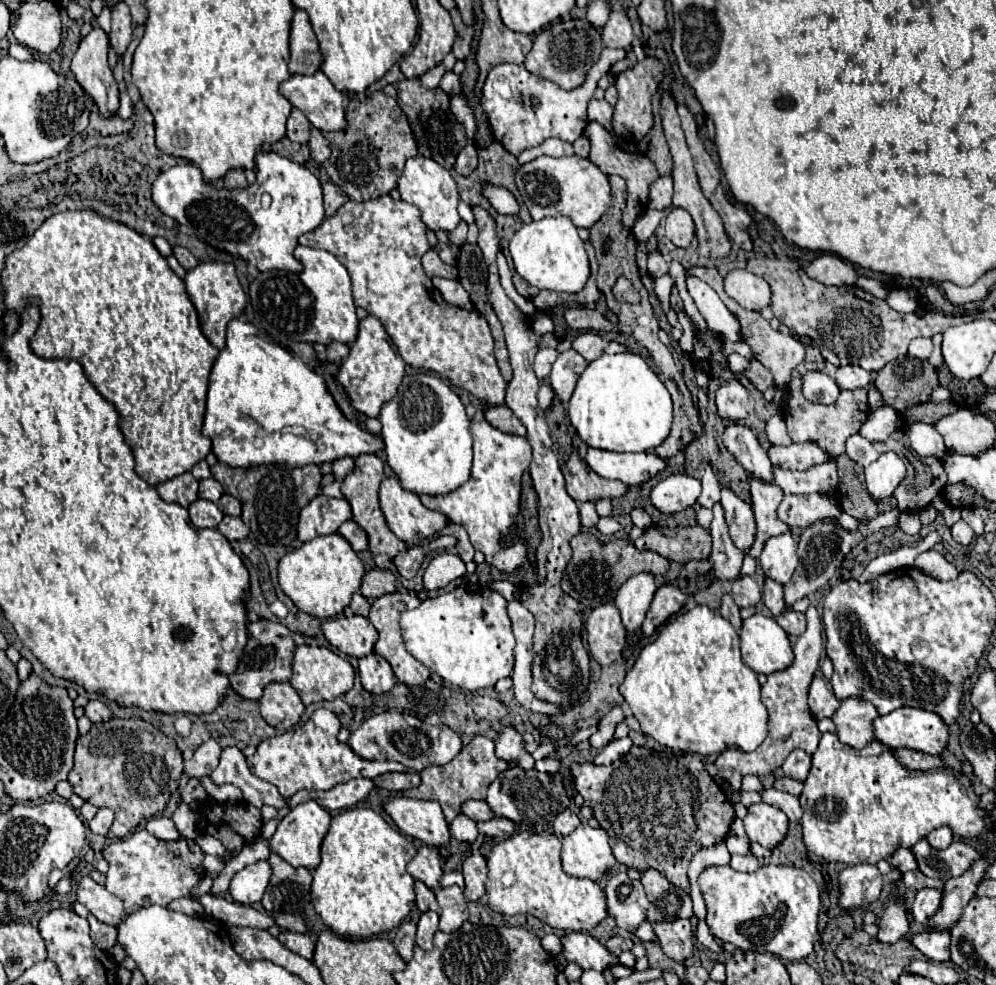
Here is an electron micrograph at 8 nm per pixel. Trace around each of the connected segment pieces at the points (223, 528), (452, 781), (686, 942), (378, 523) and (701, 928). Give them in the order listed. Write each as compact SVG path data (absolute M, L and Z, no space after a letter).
M223 516L219 528L217 528L229 542L233 540L245 540L249 536L249 528L243 524L241 518L235 516Z
M473 736L473 740L463 746L463 750L447 764L443 766L431 766L421 772L421 786L405 790L403 794L409 798L419 798L419 800L435 800L441 804L445 820L451 824L455 816L461 814L461 806L467 800L485 800L489 784L499 776L501 770L505 770L507 764L501 762L495 756L495 744L493 740L485 736Z
M687 918L671 920L671 922L651 922L657 942L661 944L663 952L677 960L685 962L693 954L693 940L691 940L691 922Z
M359 454L355 458L355 470L351 474L345 476L343 484L341 484L341 492L345 494L345 498L349 500L351 508L353 508L353 520L367 532L369 536L369 550L373 554L373 560L379 568L383 570L391 570L391 572L397 572L395 564L393 564L393 558L401 552L401 548L405 548L405 544L389 530L387 522L385 522L385 516L381 512L381 506L379 506L379 484L383 480L383 462L375 456L375 454Z
M697 918L697 930L695 930L695 936L697 936L697 940L705 946L705 948L709 948L711 952L721 952L723 948L718 944L715 944L715 938L713 938L713 934L709 932L709 926L707 926L707 922L703 920L703 918Z

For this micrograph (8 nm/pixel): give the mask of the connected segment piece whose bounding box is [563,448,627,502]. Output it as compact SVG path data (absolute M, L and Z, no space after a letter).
M575 448L563 466L563 476L567 482L567 494L575 502L595 502L601 498L619 498L627 492L627 486L619 480L607 480L595 474L583 460L581 452Z

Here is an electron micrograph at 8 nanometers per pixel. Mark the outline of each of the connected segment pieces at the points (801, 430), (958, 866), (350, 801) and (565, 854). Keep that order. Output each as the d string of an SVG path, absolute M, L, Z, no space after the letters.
M793 378L787 386L787 404L783 408L785 412L785 422L787 422L787 432L793 442L815 442L819 448L823 448L829 456L837 458L839 454L845 452L845 440L859 432L859 428L865 424L869 416L869 404L867 404L867 390L857 388L857 390L843 390L839 400L833 406L819 406L811 404L803 398L801 394L801 380Z
M927 838L919 840L911 846L911 852L919 864L919 870L929 878L943 878L949 880L953 876L961 876L971 862L975 862L979 856L977 850L973 850L963 840L955 840L949 848L937 850L927 844Z
M357 778L349 780L346 784L337 784L330 790L299 790L295 796L289 798L291 806L297 806L305 800L315 800L317 804L321 804L327 810L337 810L337 808L347 808L357 804L359 800L363 800L369 790L374 788L371 779Z
M579 824L571 834L561 838L563 870L571 876L601 880L615 864L609 848L609 836L603 828Z

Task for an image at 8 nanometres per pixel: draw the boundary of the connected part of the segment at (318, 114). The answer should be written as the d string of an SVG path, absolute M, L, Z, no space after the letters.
M321 70L311 76L293 74L279 84L279 92L321 132L341 130L345 126L343 92L335 90Z

